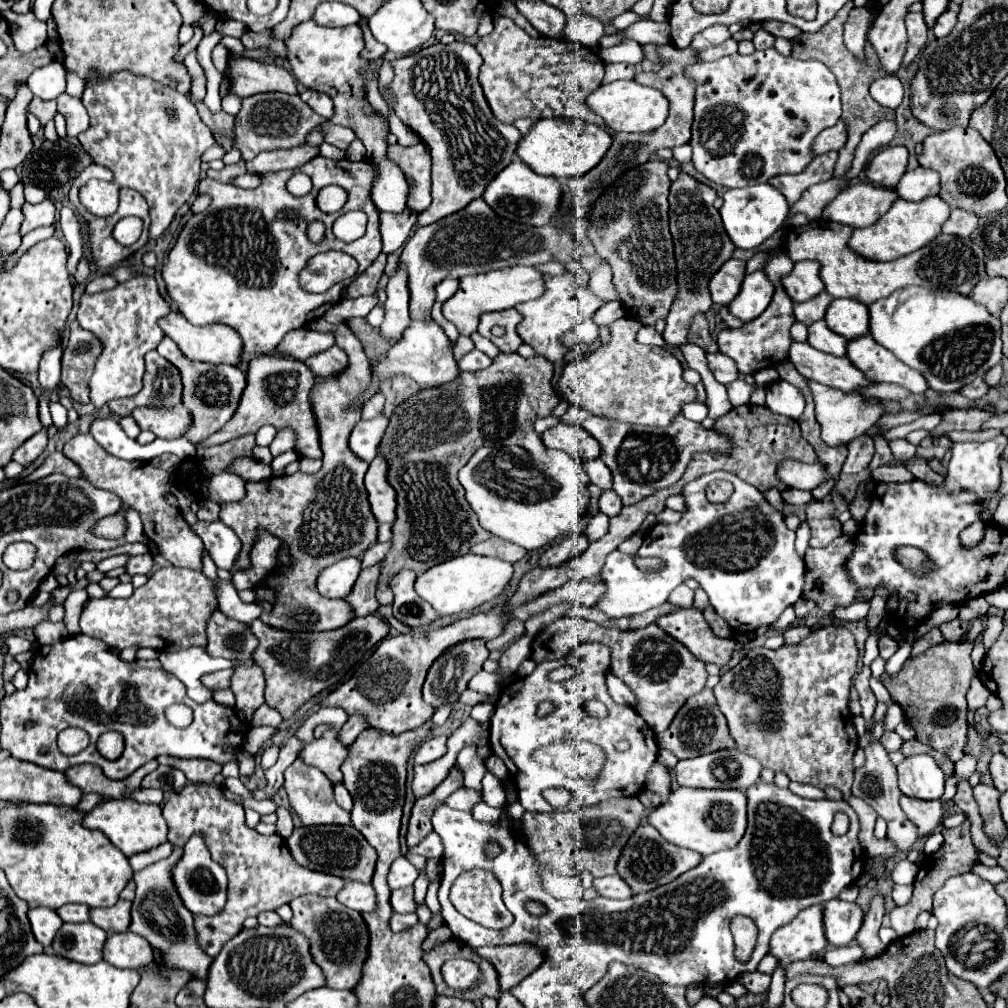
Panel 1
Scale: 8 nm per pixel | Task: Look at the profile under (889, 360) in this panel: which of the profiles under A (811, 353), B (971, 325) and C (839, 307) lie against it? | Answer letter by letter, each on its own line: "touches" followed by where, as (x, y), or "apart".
A: touches (859, 369)
B: touches (901, 360)
C: touches (859, 336)

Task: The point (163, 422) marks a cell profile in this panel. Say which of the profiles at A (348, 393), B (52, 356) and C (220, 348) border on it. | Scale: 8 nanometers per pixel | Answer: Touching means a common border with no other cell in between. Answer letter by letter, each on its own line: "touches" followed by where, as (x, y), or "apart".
A: apart
B: apart
C: apart

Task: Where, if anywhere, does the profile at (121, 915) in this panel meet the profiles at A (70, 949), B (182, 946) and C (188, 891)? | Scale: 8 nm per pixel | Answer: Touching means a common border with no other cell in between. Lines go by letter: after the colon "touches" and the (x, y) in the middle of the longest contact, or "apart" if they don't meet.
A: touches (99, 926)
B: touches (130, 916)
C: apart

